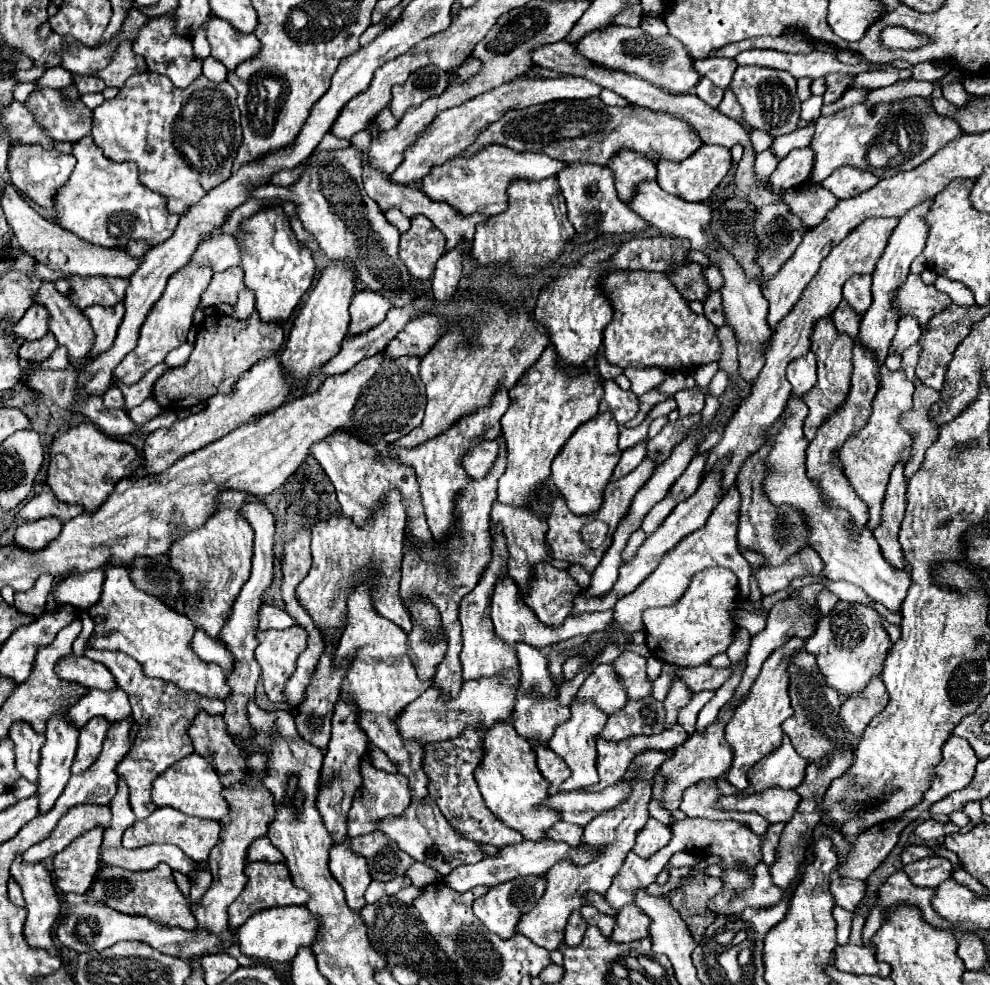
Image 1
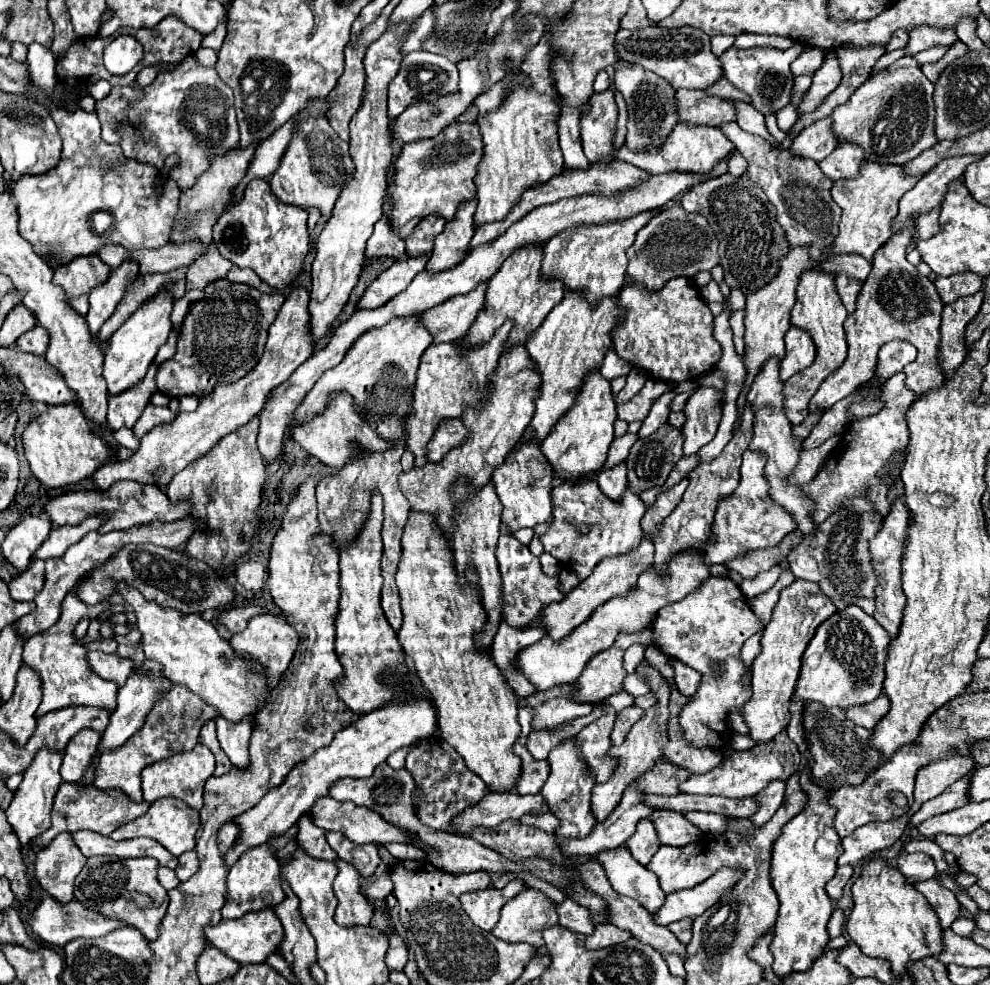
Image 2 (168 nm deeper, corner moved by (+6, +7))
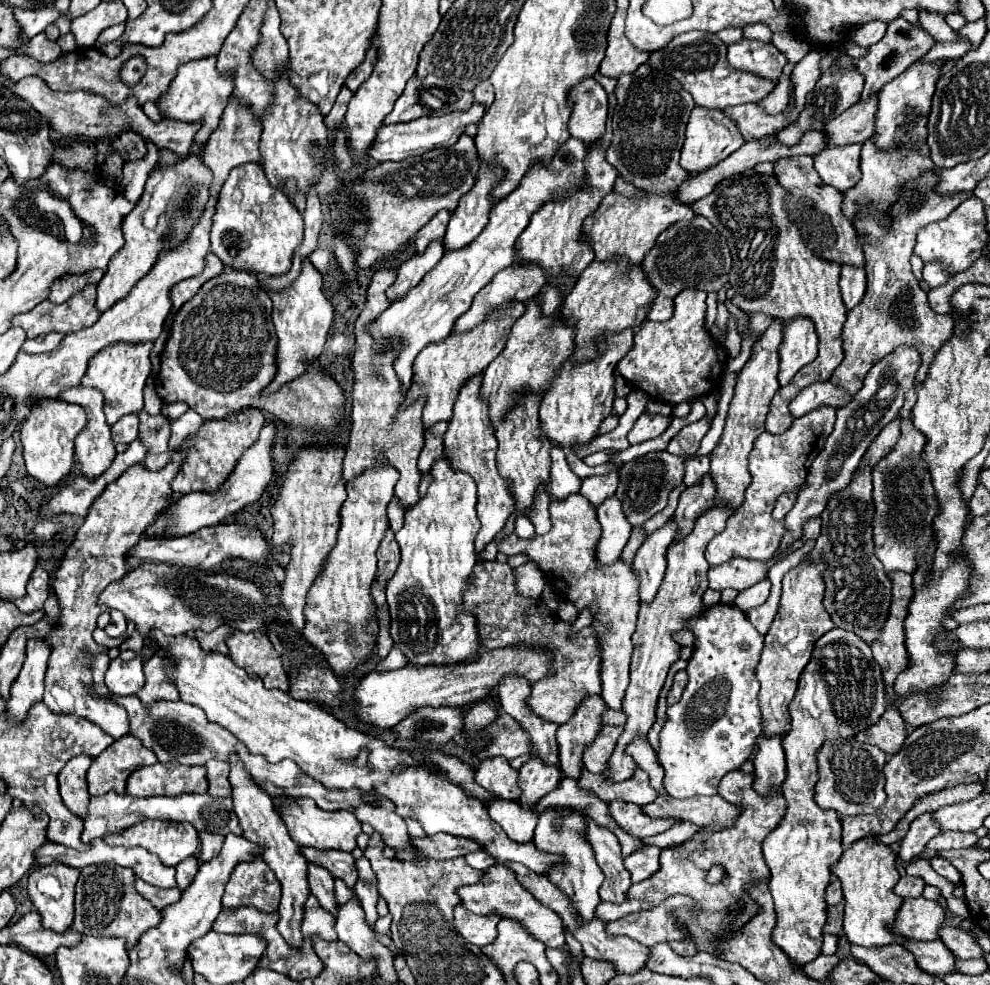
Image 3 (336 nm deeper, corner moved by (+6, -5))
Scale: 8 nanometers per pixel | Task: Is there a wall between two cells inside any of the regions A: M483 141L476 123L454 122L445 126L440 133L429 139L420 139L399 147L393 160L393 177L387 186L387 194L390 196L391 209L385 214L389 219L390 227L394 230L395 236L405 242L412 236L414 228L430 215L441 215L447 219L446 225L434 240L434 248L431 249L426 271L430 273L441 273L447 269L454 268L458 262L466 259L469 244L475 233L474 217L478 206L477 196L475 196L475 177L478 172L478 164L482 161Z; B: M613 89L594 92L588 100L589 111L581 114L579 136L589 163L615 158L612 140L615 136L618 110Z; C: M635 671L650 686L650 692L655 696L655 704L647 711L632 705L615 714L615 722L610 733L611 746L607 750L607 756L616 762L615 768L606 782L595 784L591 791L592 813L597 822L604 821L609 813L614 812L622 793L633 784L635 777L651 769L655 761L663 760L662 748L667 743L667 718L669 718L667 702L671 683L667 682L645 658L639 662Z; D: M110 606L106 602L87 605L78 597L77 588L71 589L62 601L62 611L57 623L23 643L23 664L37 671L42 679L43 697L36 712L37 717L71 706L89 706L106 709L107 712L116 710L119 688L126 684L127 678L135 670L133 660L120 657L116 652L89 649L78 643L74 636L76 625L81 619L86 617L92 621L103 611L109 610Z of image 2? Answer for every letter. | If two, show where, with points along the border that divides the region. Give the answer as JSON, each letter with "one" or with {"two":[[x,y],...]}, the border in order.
{"A":{"two":[[474,196],[464,200],[457,207],[453,217],[447,221]]},"B":"one","C":{"two":[[643,711],[641,716],[627,731],[623,741],[619,745],[611,746]]},"D":{"two":[[88,648],[86,658],[89,666],[98,675],[113,680],[119,687]]}}

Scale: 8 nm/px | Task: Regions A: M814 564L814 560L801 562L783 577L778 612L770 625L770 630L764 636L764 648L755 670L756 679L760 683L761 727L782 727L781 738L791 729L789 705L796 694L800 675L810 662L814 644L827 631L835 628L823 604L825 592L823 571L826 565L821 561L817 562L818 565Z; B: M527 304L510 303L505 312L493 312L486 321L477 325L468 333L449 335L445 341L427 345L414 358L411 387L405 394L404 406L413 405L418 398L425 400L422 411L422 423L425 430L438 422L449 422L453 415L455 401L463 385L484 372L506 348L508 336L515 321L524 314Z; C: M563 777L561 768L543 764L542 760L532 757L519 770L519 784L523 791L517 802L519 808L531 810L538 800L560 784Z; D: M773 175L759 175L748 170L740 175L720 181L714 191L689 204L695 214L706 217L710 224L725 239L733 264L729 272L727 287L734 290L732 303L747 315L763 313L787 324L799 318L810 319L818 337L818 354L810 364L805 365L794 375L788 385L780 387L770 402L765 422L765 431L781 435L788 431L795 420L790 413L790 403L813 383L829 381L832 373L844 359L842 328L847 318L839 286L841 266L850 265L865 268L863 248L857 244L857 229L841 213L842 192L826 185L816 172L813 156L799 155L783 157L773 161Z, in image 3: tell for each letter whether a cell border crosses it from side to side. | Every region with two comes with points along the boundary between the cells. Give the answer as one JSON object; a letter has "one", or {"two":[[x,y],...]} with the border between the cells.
{"A":"one","B":"one","C":"one","D":{"two":[[773,175],[787,193],[782,206],[796,225],[805,246],[815,256],[840,266]]}}

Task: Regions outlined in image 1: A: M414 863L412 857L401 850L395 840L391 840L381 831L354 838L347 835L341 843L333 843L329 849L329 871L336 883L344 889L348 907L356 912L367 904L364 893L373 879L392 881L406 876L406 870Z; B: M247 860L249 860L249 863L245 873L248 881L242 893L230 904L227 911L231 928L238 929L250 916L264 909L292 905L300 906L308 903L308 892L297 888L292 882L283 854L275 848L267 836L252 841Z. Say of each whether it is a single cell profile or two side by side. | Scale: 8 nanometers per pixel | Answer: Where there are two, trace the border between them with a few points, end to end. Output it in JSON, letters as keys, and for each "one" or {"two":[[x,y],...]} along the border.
{"A":{"two":[[351,838],[350,848],[365,859],[372,879]]},"B":{"two":[[249,862],[261,860],[284,863]]}}

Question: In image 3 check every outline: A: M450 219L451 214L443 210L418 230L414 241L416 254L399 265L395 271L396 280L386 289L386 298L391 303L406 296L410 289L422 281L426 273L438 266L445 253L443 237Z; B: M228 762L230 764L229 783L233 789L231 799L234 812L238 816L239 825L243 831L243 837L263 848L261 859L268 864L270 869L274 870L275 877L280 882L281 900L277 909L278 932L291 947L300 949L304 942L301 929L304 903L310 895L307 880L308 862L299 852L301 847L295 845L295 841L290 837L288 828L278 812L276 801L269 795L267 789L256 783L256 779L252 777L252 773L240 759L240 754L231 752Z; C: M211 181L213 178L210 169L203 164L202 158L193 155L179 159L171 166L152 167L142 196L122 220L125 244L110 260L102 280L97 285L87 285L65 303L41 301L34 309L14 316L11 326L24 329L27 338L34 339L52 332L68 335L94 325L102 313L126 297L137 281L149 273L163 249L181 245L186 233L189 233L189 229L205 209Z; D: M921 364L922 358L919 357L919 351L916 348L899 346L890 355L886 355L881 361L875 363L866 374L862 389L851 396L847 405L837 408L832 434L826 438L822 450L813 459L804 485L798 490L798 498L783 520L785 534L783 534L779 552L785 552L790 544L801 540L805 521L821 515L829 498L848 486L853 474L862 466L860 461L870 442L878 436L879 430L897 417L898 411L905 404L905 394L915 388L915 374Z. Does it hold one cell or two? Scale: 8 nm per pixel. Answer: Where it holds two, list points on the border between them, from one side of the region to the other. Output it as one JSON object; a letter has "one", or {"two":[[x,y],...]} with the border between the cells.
{"A":{"two":[[442,240],[432,241],[423,252],[416,254]]},"B":"one","C":{"two":[[97,285],[94,306],[101,313]]},"D":"one"}

